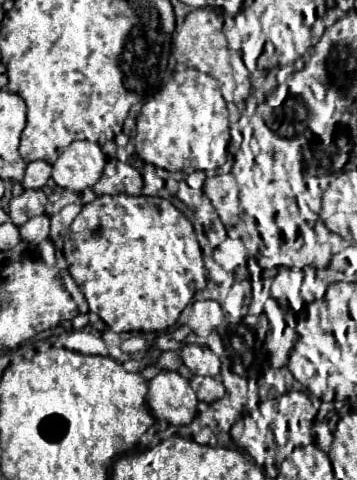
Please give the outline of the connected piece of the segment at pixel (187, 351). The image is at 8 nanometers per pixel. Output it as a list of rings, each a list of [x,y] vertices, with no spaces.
[[[186,344],[180,350],[180,358],[190,368],[192,374],[218,376],[218,372],[220,372],[220,356],[214,354],[210,348],[196,346],[196,344]]]

